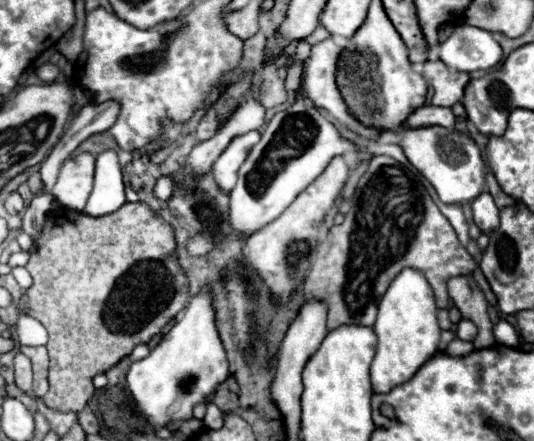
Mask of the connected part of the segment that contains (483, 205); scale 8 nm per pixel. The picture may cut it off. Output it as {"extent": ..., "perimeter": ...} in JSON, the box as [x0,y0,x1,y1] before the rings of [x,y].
{"extent":[472,192,500,234],"perimeter":[[[488,192],[480,194],[474,202],[472,202],[472,210],[474,210],[474,224],[484,232],[490,234],[500,226],[500,210],[496,208],[492,196]]]}

